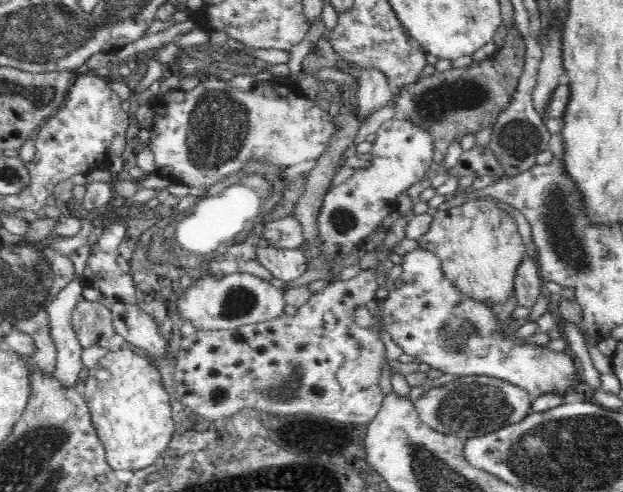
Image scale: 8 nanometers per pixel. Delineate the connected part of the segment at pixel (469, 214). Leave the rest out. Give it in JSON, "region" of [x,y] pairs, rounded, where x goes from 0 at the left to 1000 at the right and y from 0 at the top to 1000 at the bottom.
{"region":[[[778,400],[753,404],[738,419],[729,419],[713,429],[695,429],[693,451],[687,472],[671,486],[671,502],[693,510],[709,526],[709,551],[742,596],[764,612],[780,612],[803,634],[804,622],[825,589],[825,563],[835,530],[844,520],[838,480],[825,443],[799,417],[780,407]]]}

